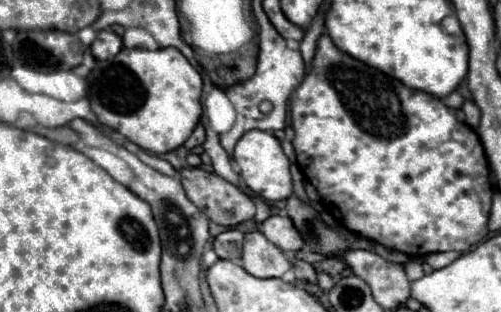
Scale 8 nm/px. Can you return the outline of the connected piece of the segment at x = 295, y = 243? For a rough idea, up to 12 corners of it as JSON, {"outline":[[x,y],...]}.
{"outline":[[271,215],[261,233],[285,253],[305,245],[289,217]]}

